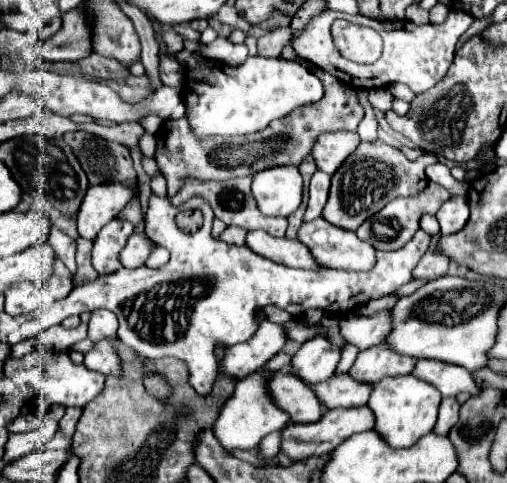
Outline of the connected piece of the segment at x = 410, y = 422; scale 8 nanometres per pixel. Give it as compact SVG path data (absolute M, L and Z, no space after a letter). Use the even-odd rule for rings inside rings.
M398 375L382 379L374 385L374 391L370 395L368 407L376 415L376 431L388 441L392 447L412 447L420 437L428 435L438 419L438 407L440 407L442 395L426 383L424 379L418 379L416 375Z

